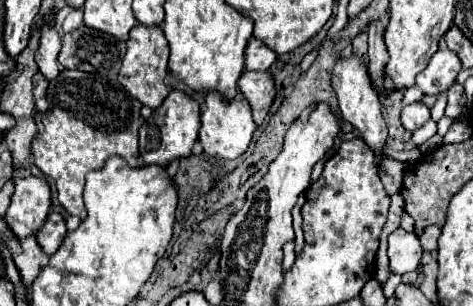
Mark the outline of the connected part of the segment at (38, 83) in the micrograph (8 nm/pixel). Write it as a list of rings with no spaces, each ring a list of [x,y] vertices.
[[[35,73],[35,77],[33,77],[33,95],[35,95],[37,111],[47,111],[47,99],[45,99],[47,87],[49,87],[49,81],[43,79],[43,75]]]

